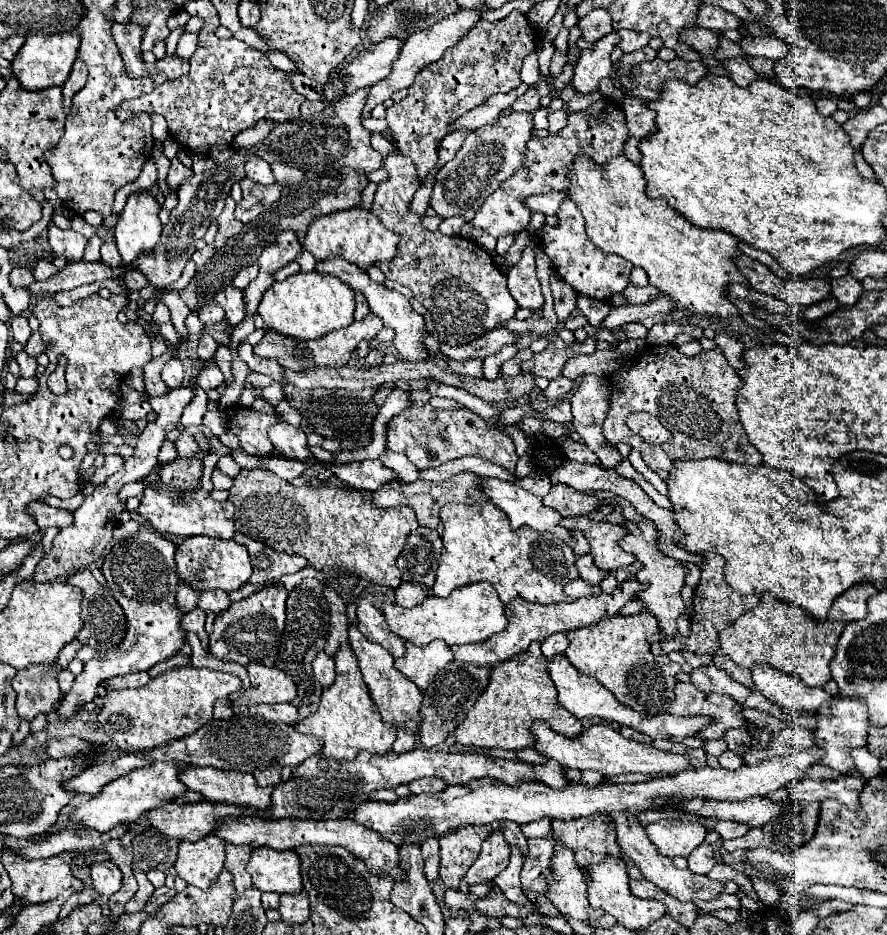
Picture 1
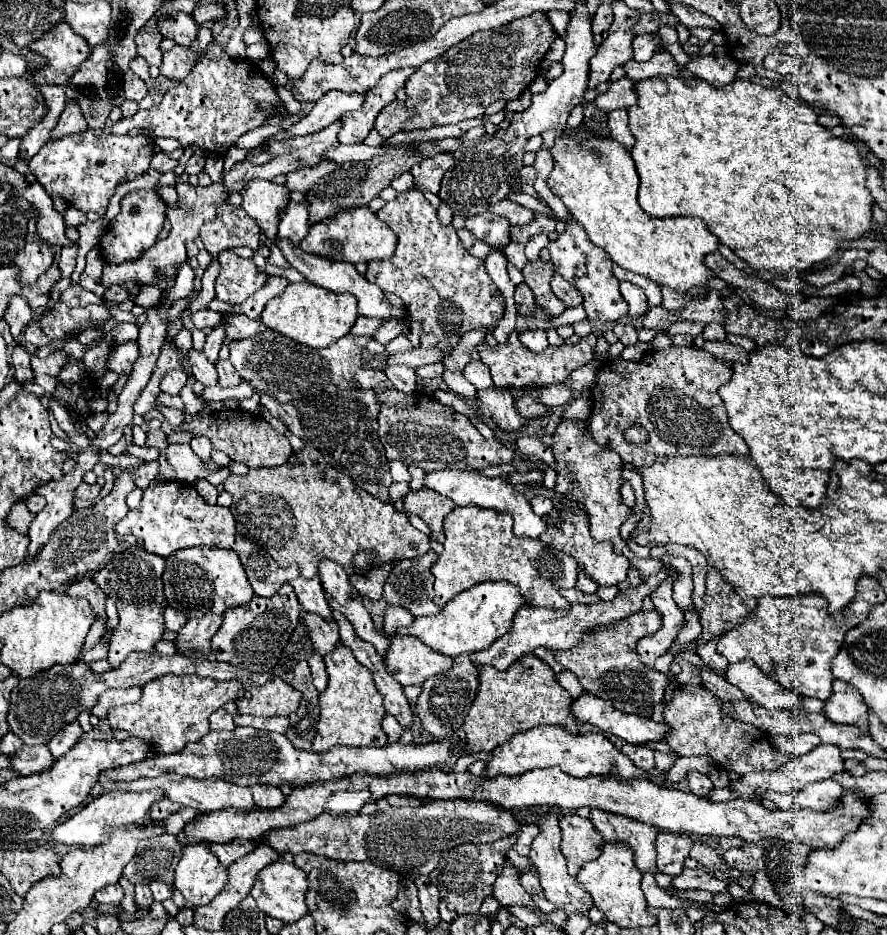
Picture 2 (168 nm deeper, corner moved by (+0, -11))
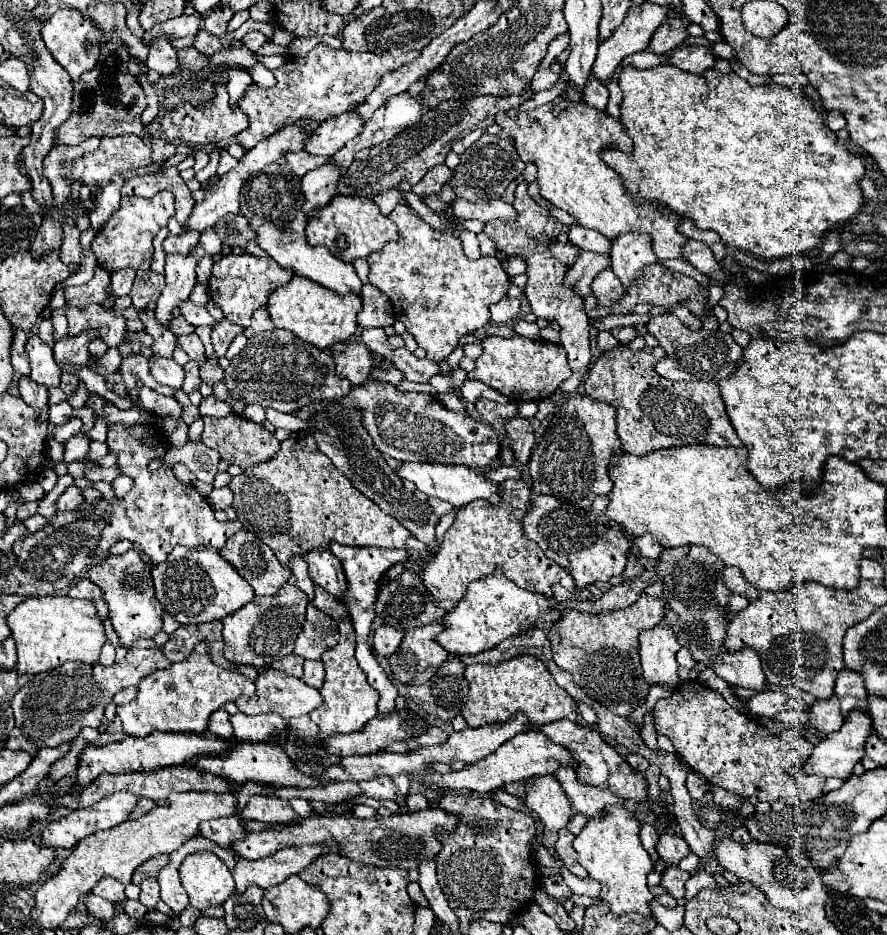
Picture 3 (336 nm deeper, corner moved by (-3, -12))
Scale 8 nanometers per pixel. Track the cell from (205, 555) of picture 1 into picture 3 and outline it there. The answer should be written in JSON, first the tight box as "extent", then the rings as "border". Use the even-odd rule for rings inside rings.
{"extent":[153,546,253,624],"border":[[[177,546],[169,558],[155,566],[153,572],[155,598],[167,614],[171,614],[179,624],[201,624],[221,620],[227,614],[239,610],[245,602],[253,600],[253,588],[237,574],[237,570],[225,562],[213,548],[185,548]]]}

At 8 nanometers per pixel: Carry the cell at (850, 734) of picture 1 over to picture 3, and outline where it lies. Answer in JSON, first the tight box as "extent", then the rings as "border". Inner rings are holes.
{"extent":[835,668,867,718],"border":[[[843,668],[837,676],[835,696],[841,702],[841,712],[845,718],[855,708],[867,708],[867,692],[865,692],[863,676],[853,670]]]}

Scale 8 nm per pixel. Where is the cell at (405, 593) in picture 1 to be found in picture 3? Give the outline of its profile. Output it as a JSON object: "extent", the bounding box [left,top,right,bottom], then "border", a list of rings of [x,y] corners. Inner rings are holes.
{"extent":[373,626,405,658],"border":[[[379,626],[373,634],[373,652],[377,656],[385,656],[389,658],[397,648],[399,648],[399,640],[405,636],[405,632],[389,628],[389,626]]]}

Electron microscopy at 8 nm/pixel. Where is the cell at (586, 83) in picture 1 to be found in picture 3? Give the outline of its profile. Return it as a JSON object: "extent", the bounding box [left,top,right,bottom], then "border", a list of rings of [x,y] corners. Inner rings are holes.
{"extent":[593,2,673,82],"border":[[[643,2],[643,4],[639,4],[639,6],[629,8],[629,12],[627,12],[625,20],[621,22],[621,26],[619,26],[605,42],[601,42],[599,52],[597,52],[597,60],[595,60],[595,64],[593,64],[593,74],[595,74],[601,82],[611,80],[611,78],[613,78],[613,72],[617,70],[617,66],[621,64],[621,60],[623,60],[625,56],[647,50],[653,32],[659,28],[661,22],[667,20],[667,14],[669,14],[671,10],[673,10],[671,6],[659,6],[659,4],[651,4],[651,2]]]}

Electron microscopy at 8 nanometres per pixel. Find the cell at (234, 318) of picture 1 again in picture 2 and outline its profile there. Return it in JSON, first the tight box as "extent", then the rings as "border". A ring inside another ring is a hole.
{"extent":[226,313,266,341],"border":[[[232,313],[226,317],[226,337],[232,341],[248,339],[262,333],[266,327],[260,319],[248,319],[242,313]]]}

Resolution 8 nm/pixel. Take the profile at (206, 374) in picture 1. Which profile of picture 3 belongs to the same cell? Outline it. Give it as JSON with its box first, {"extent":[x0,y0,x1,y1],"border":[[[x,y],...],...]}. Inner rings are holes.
{"extent":[177,334,205,362],"border":[[[197,334],[177,336],[177,344],[189,354],[189,358],[191,358],[193,362],[203,362],[203,360],[205,360],[205,348],[203,348],[203,342],[199,340]]]}

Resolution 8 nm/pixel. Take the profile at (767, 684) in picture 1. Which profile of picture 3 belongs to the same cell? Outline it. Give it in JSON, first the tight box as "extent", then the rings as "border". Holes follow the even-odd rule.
{"extent":[663,546,765,690],"border":[[[691,546],[687,556],[683,556],[673,570],[663,578],[663,594],[669,610],[677,614],[677,622],[673,622],[675,638],[681,646],[689,648],[697,662],[711,666],[717,676],[727,680],[731,686],[755,688],[761,690],[765,686],[765,674],[761,670],[761,660],[753,648],[743,648],[741,652],[725,652],[723,632],[727,630],[727,604],[729,604],[729,588],[723,580],[725,564],[719,556],[713,556],[707,548]]]}

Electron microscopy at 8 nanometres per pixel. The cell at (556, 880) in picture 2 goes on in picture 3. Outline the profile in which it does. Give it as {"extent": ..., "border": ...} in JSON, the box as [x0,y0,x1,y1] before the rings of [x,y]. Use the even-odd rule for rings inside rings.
{"extent":[525,774,571,854],"border":[[[551,774],[535,776],[533,780],[527,780],[525,792],[527,792],[525,804],[533,812],[537,812],[537,816],[545,824],[543,846],[555,854],[553,844],[557,840],[557,830],[565,828],[569,818],[571,818],[569,798],[565,796],[565,790],[561,788],[561,784]]]}

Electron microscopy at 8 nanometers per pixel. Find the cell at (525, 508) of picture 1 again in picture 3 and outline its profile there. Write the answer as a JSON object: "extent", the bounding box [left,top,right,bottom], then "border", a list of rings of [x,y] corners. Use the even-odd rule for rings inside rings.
{"extent":[395,462,501,506],"border":[[[401,462],[401,466],[395,472],[403,480],[411,480],[419,492],[427,494],[427,498],[439,498],[453,506],[467,506],[469,502],[483,498],[491,504],[497,504],[501,500],[499,486],[491,482],[483,472],[471,470],[467,466],[447,466],[447,464],[421,464],[421,462]]]}

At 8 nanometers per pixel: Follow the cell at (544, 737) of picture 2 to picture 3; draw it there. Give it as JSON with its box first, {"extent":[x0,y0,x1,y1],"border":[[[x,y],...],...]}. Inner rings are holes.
{"extent":[423,730,577,792],"border":[[[529,730],[513,736],[511,740],[503,742],[497,752],[491,756],[465,766],[463,770],[455,770],[451,774],[439,774],[439,772],[425,772],[423,774],[423,784],[435,786],[435,788],[449,788],[449,790],[471,790],[471,792],[491,792],[497,788],[503,788],[509,782],[519,782],[527,780],[531,776],[541,776],[541,774],[553,774],[559,766],[571,766],[575,768],[577,762],[573,762],[571,752],[563,746],[557,746],[547,740],[545,734],[539,730]]]}

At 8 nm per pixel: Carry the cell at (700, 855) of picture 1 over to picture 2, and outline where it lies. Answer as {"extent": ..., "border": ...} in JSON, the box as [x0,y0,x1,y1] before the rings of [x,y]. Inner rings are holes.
{"extent":[672,867,727,893],"border":[[[702,867],[684,869],[678,877],[674,877],[672,887],[676,887],[676,889],[704,889],[710,893],[727,893],[726,883],[718,881],[714,875],[710,875]]]}

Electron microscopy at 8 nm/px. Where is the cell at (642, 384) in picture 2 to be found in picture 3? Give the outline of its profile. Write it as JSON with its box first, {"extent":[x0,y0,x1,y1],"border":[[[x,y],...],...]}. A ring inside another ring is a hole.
{"extent":[585,346,743,454],"border":[[[615,346],[607,352],[603,352],[589,368],[589,374],[585,378],[585,394],[607,402],[617,408],[617,434],[621,440],[621,448],[629,454],[649,454],[659,448],[673,448],[673,446],[683,446],[683,444],[711,444],[711,446],[743,446],[739,436],[735,434],[723,400],[719,396],[719,386],[709,380],[697,380],[697,382],[669,382],[663,380],[653,366],[665,356],[661,346],[649,348],[645,346],[643,350],[633,352],[629,346]]]}

